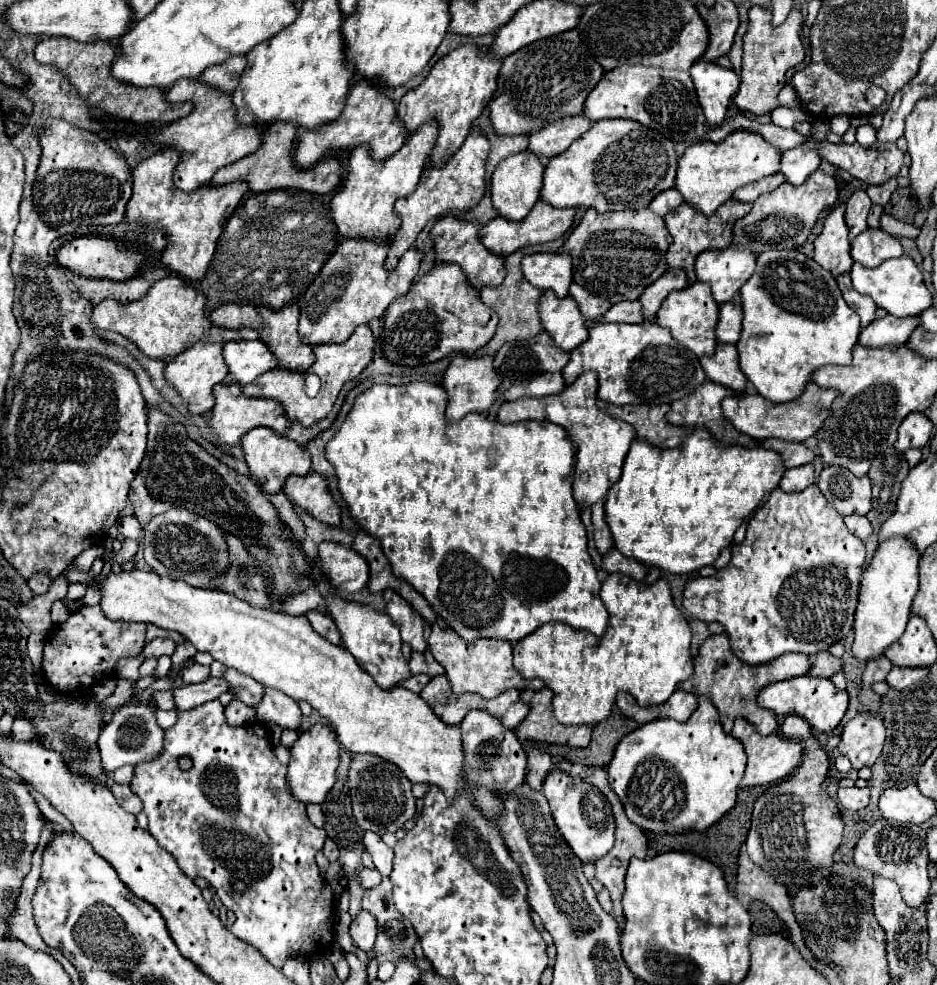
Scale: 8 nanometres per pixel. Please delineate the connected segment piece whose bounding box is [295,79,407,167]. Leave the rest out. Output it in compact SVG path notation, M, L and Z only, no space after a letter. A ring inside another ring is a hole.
M359 79L353 85L347 97L347 105L335 123L327 123L327 127L321 127L319 131L299 131L295 163L299 167L311 167L333 149L353 149L363 143L371 145L373 159L383 161L399 151L405 139L407 135L403 135L403 123L395 119L395 103L383 93L381 87L375 87L375 83L363 83L363 79Z

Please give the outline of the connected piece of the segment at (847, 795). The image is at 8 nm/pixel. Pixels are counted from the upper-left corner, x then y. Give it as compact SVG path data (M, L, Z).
M839 789L839 803L849 811L859 811L869 803L869 789Z

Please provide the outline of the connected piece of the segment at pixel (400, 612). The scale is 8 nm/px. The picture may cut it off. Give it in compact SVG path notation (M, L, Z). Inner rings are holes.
M383 591L383 597L387 603L385 611L391 615L393 623L401 629L403 641L409 643L413 651L423 653L427 647L423 637L423 627L425 627L423 617L419 617L417 611L397 591Z

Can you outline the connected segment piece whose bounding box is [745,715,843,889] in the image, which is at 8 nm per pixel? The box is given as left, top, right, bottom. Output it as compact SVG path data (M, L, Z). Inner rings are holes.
M789 715L779 727L779 733L805 741L803 759L793 777L769 787L755 801L745 845L753 863L761 865L769 875L793 889L809 885L813 869L829 867L833 863L833 853L837 851L843 835L843 821L837 803L831 801L821 787L829 773L829 757L813 737L809 723L797 715ZM775 787L779 787L779 795L775 795Z

